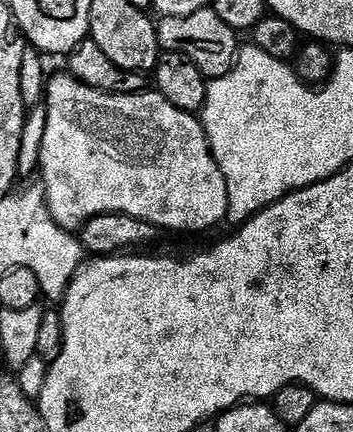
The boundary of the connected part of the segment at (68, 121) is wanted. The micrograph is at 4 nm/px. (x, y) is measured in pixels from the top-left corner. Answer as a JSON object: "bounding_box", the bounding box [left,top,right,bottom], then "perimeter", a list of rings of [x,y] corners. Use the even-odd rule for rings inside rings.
{"bounding_box":[40,74,228,232],"perimeter":[[[69,74],[51,75],[47,79],[44,105],[47,126],[40,181],[46,188],[51,216],[62,228],[74,230],[95,216],[106,216],[110,212],[119,212],[170,232],[206,232],[226,220],[228,186],[210,152],[202,121],[195,113],[172,106],[157,90],[121,96],[96,90]]]}

